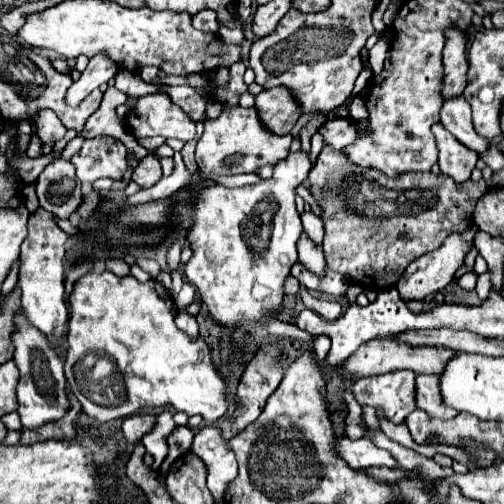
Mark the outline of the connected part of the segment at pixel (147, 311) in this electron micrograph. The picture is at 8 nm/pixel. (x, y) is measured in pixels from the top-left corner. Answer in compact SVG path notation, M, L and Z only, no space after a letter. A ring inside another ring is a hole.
M108 269L102 271L102 273L98 273L98 271L90 271L88 275L84 275L84 277L80 277L80 279L76 281L74 291L72 291L72 295L70 295L70 307L72 307L72 315L70 315L70 321L68 321L68 353L66 353L66 361L64 361L64 373L66 373L66 379L68 379L70 391L78 397L78 401L82 403L82 409L84 409L86 415L94 417L94 419L100 421L100 423L106 423L106 421L112 421L112 419L122 419L122 417L134 415L134 413L136 413L138 409L142 409L142 407L164 407L164 405L170 405L170 407L176 409L176 411L186 411L188 415L202 415L206 423L216 423L216 419L222 419L222 417L226 415L226 411L228 411L228 399L226 399L226 397L228 397L228 391L226 391L226 387L224 387L222 377L218 375L218 371L214 369L214 365L212 365L212 361L210 361L208 345L206 345L202 339L198 339L198 341L190 341L190 339L176 327L176 323L174 323L174 317L176 317L176 305L174 305L170 293L168 293L158 281L152 279L152 281L140 283L140 281L138 281L136 277L132 277L132 275L118 277L118 275L114 275L112 271L108 271ZM86 355L108 355L108 357L114 359L114 365L116 365L116 371L120 373L120 381L122 381L122 385L112 383L112 387L116 387L116 393L118 393L118 395L116 395L116 399L110 399L110 401L108 401L110 405L104 405L104 401L98 401L98 397L96 397L96 401L88 399L88 397L84 395L84 391L80 391L80 387L78 387L76 365L80 365L80 363L84 361Z

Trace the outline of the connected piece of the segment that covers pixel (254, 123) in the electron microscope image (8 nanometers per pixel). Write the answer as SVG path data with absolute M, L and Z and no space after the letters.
M224 107L218 119L208 119L204 123L204 133L196 145L196 163L198 171L204 175L236 175L236 173L256 173L264 165L276 165L280 159L286 159L290 153L294 137L288 135L272 135L266 131L264 123L260 123L256 109Z

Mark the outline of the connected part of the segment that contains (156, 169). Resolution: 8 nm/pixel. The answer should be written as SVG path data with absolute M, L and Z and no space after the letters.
M148 153L132 173L132 181L136 181L140 187L152 187L154 183L160 181L160 177L162 177L162 167L160 159L154 153Z

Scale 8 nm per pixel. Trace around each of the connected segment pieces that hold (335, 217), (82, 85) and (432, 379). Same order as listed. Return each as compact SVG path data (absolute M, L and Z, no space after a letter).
M324 145L318 155L314 167L308 173L308 189L322 209L324 221L324 255L332 271L344 275L352 283L360 283L366 289L384 291L384 287L394 287L396 279L404 273L408 263L416 261L420 255L428 251L436 251L444 243L444 239L452 233L464 233L472 225L472 211L476 201L486 193L488 185L484 179L478 183L464 181L456 183L446 175L428 173L402 173L396 179L376 171L376 169L360 169L348 163L344 149L334 149Z
M100 51L100 55L90 59L88 67L82 71L82 77L76 83L72 83L72 87L68 89L66 93L68 105L78 105L92 89L110 81L116 73L118 73L118 65L112 63L112 59L104 55L104 51Z
M416 375L416 407L436 419L452 419L458 415L456 409L442 405L438 375Z

